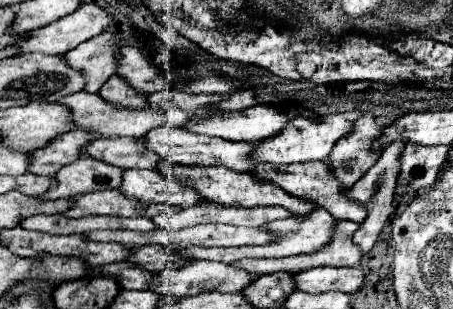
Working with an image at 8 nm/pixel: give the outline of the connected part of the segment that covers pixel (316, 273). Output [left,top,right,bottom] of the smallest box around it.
[296,267,364,293]

